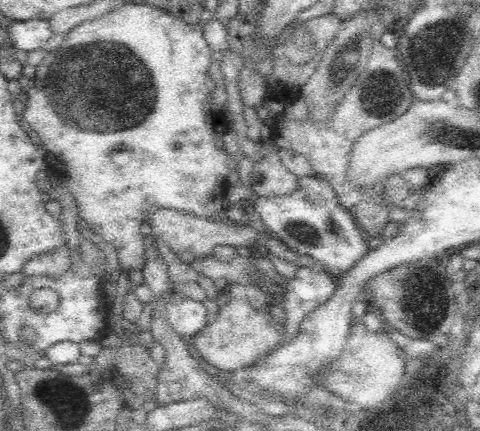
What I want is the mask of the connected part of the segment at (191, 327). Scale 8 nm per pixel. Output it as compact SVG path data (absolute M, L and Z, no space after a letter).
M174 294L166 304L168 324L174 328L178 336L192 342L192 338L208 326L208 308L202 302L190 300L186 294Z

